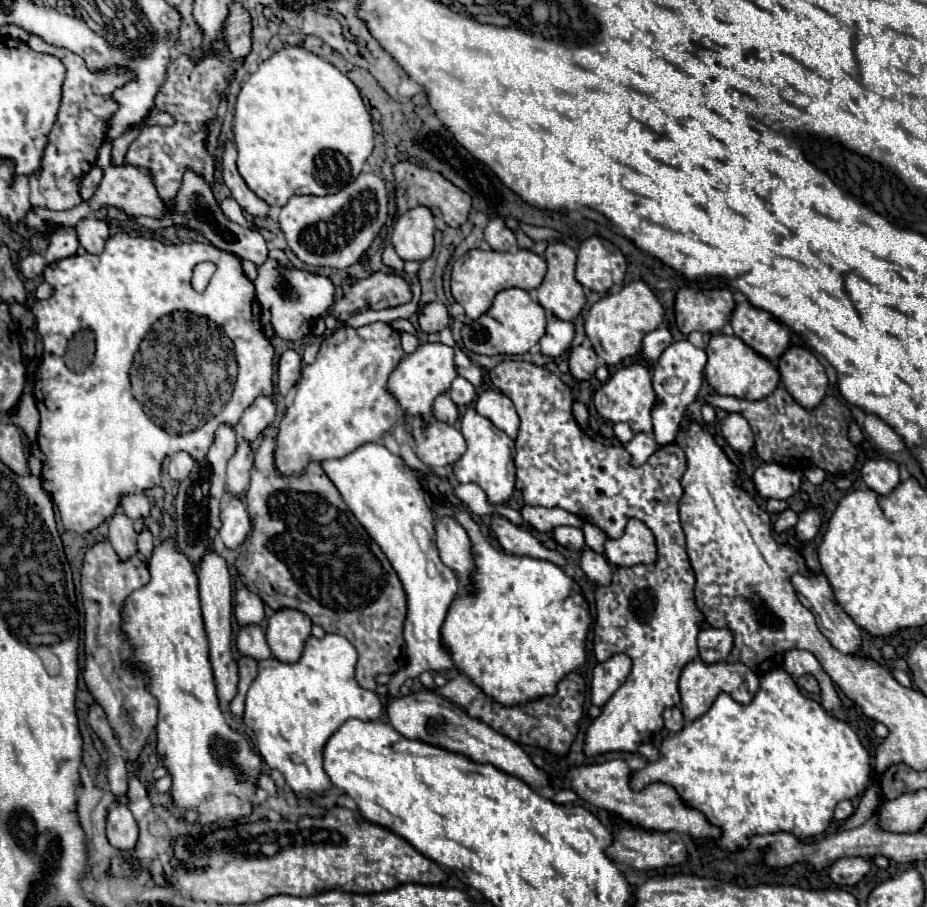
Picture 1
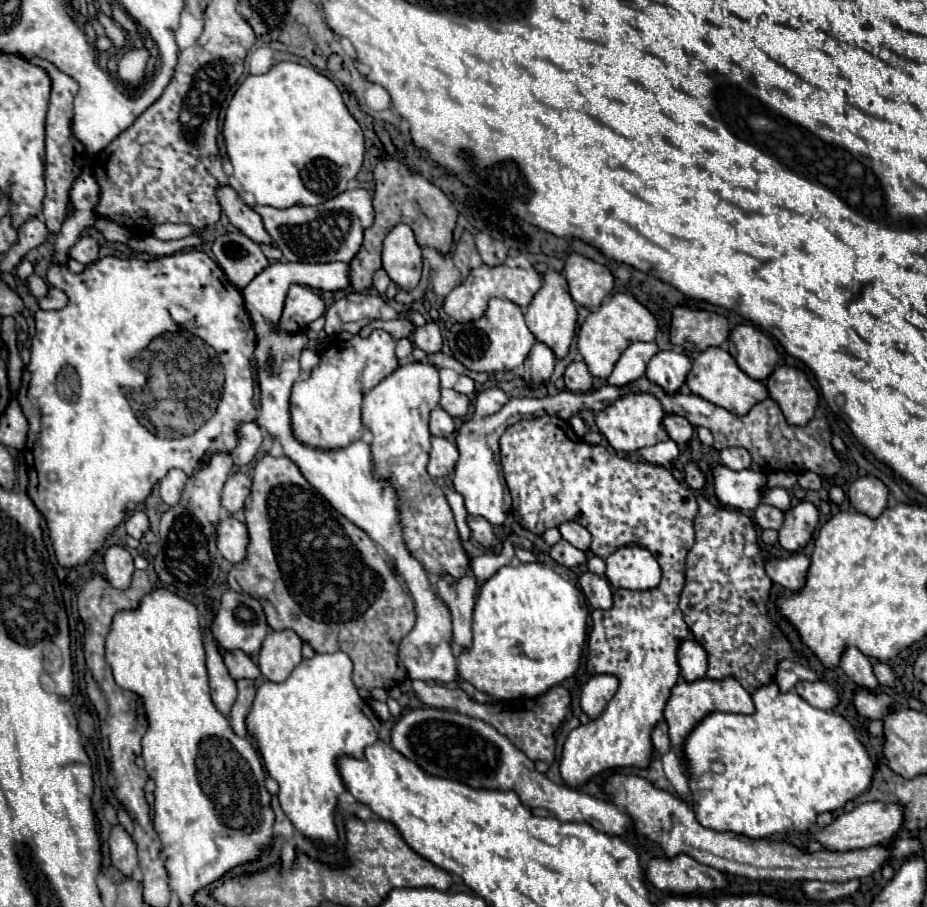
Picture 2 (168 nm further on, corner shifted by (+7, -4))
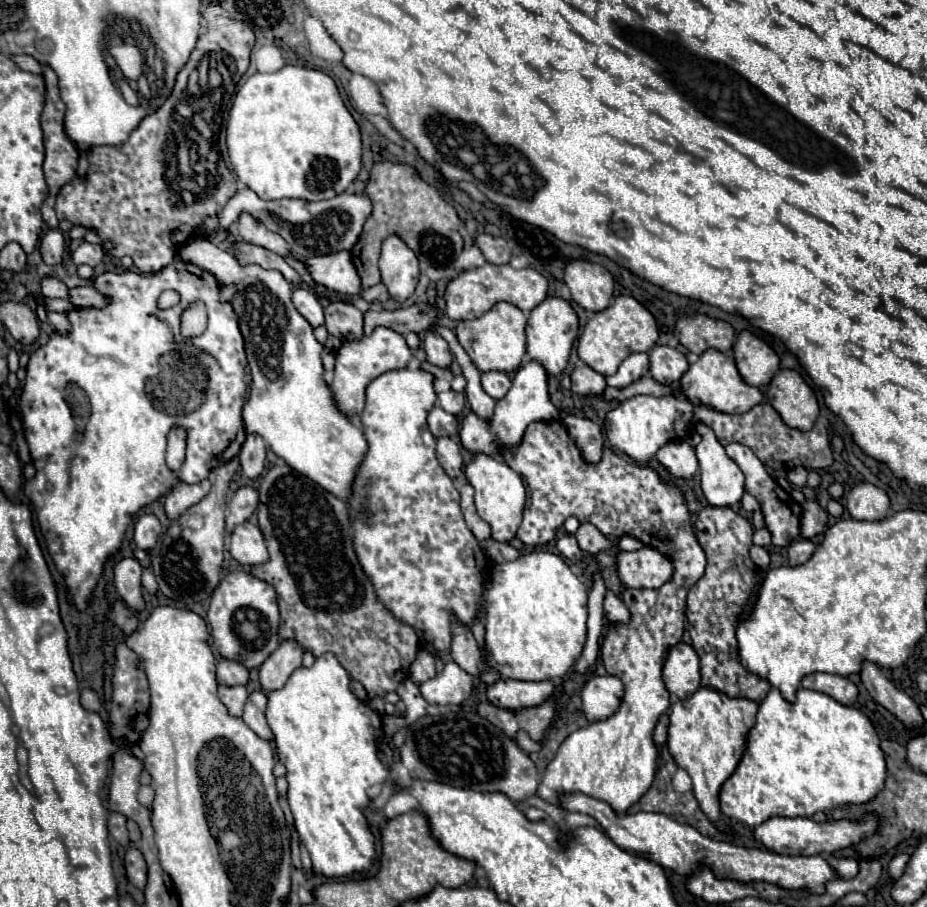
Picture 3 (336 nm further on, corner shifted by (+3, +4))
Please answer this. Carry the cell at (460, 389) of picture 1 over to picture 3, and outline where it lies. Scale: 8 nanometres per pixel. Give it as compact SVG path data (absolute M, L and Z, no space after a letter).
M453 389L443 391L443 393L439 393L439 405L441 405L447 413L457 415L457 413L461 413L463 407L465 407L465 393L459 393L459 391L453 391Z

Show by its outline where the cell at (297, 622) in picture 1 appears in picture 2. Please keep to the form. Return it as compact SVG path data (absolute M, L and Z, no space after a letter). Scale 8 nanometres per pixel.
M273 631L265 637L259 653L259 669L267 681L281 683L301 663L303 641L295 631Z

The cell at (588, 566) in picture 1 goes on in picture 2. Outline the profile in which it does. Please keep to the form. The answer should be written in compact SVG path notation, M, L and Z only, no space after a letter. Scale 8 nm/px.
M583 573L579 583L593 609L611 609L613 607L613 591L611 591L611 585L607 583L607 579L601 579L593 573Z

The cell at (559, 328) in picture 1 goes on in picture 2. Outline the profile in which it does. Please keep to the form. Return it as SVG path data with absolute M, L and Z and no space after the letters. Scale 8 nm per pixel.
M535 343L523 363L523 369L525 369L523 379L531 387L537 387L539 383L547 381L553 375L553 367L555 367L553 351L543 343Z

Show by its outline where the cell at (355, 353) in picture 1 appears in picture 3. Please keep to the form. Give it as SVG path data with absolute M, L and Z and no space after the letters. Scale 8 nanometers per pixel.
M377 327L369 337L361 337L361 339L351 339L345 341L337 353L335 353L335 377L331 387L333 399L339 407L339 411L351 419L353 415L363 413L363 405L365 405L365 387L379 375L383 375L385 371L391 369L403 369L407 367L411 359L411 349L407 347L403 335L395 333L389 327Z

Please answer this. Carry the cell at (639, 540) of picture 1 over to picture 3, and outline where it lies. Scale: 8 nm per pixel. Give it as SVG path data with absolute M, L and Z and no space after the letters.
M653 547L617 553L617 575L625 587L657 589L673 575L671 561Z

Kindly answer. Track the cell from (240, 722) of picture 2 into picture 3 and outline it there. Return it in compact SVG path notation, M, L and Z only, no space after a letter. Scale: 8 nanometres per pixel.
M253 691L245 703L245 713L243 721L263 739L271 739L269 725L265 721L265 707L267 707L267 697L263 691Z

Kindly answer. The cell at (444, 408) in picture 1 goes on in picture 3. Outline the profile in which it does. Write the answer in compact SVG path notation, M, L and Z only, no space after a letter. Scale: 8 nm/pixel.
M435 405L435 407L429 411L427 425L429 425L433 437L457 437L457 435L459 435L457 417L451 415L451 413L447 413L447 411L441 409L439 405Z

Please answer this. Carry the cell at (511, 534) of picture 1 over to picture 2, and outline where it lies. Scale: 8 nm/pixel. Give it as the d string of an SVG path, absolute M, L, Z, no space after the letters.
M467 515L467 525L471 529L471 535L475 541L479 541L483 547L491 547L495 543L495 535L493 535L493 527L477 515Z

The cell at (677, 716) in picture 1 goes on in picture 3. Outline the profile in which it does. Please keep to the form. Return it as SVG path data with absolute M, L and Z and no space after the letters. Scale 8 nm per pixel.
M663 713L663 715L659 717L659 723L657 723L655 731L653 731L653 739L655 739L655 743L663 745L663 743L667 741L667 729L669 729L669 717Z

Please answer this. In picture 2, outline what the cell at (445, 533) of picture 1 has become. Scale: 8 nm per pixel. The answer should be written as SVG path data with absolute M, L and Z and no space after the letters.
M441 575L435 583L435 591L451 613L451 645L457 649L469 649L471 617L475 607L475 577L467 575L459 581L453 581L449 575Z

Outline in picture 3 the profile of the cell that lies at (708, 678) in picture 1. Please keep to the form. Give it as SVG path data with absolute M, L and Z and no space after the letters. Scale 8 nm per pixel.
M701 687L687 699L675 699L669 709L669 751L677 765L691 775L693 793L701 809L719 829L725 829L721 823L723 815L719 811L719 789L741 759L747 733L755 723L757 709L759 705L755 701L745 697L729 697L713 687Z

